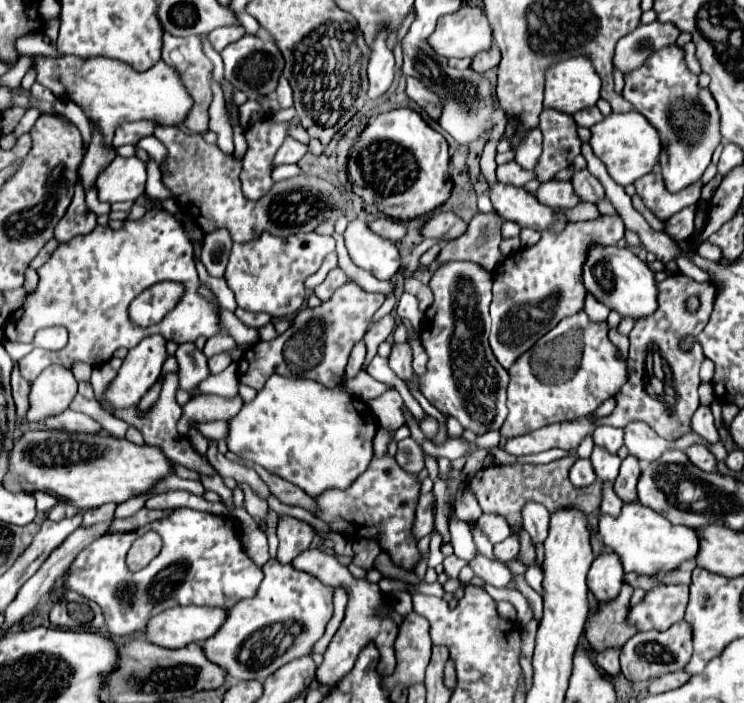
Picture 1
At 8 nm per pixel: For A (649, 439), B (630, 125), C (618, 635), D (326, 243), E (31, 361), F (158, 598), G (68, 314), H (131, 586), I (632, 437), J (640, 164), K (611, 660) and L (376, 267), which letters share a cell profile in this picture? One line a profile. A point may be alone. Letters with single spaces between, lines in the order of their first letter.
A I
B J
C
D
E G
F H
K
L

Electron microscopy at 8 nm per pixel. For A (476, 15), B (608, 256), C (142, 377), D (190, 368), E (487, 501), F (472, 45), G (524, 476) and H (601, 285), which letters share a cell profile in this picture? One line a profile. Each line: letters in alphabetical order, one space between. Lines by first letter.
A F
B H
C
D
E G

